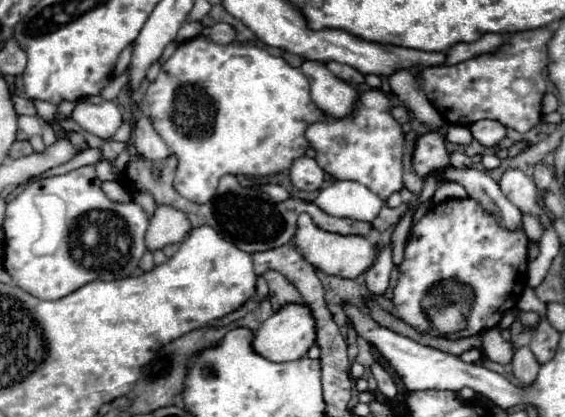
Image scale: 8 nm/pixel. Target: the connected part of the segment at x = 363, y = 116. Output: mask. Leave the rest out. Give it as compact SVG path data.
M370 89L360 95L360 101L350 117L326 119L312 123L306 131L310 147L316 151L318 165L334 179L352 179L366 185L370 191L380 195L384 201L402 185L402 149L404 133L400 123L390 113L388 97Z

